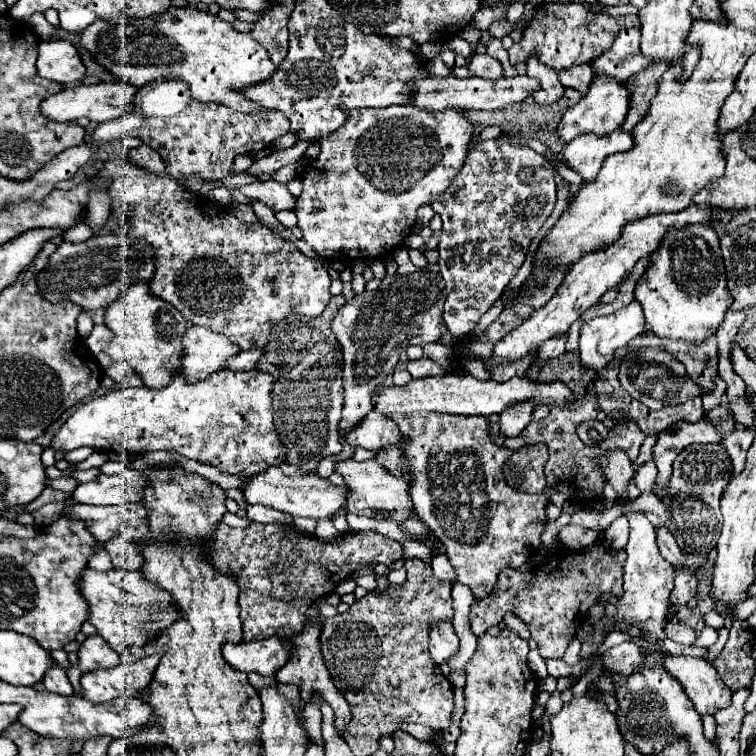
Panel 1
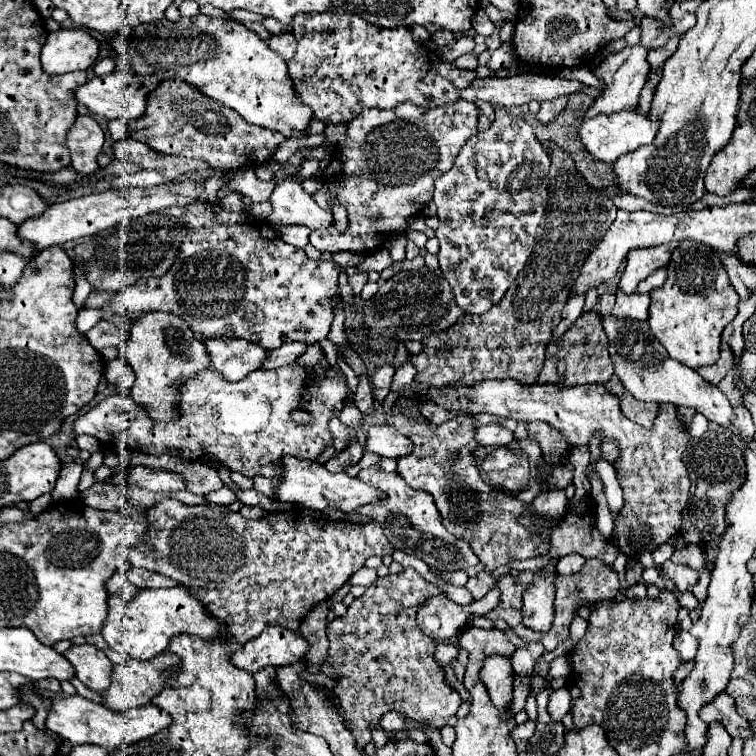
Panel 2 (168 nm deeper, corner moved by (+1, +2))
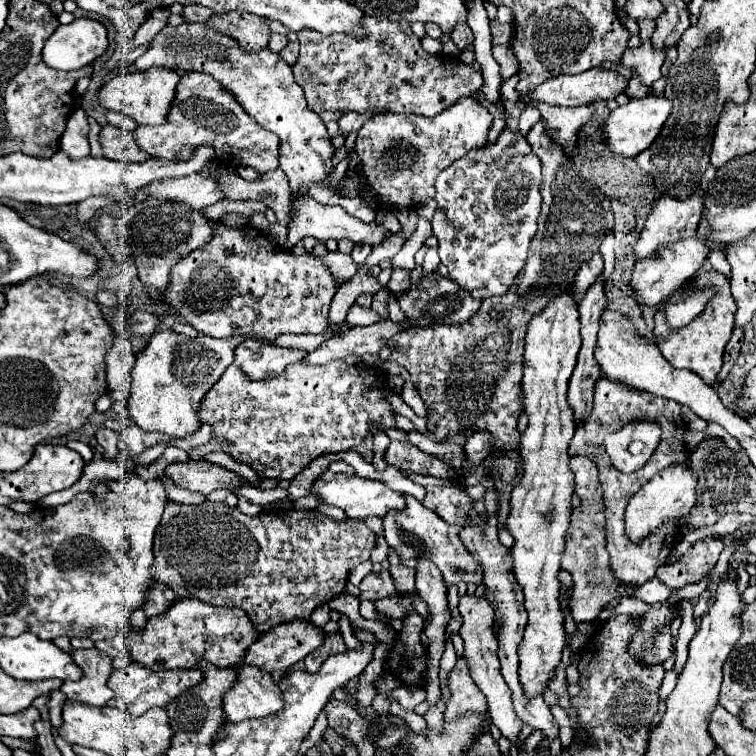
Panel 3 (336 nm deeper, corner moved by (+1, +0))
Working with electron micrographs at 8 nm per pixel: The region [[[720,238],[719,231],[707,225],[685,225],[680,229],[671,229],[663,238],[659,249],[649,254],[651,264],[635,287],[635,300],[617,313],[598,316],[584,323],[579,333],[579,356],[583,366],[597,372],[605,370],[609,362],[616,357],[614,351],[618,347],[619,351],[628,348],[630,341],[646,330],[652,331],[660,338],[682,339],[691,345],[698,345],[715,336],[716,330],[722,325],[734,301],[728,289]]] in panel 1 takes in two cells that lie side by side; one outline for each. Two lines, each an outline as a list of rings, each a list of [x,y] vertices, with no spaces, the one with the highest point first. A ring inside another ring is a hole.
[[[685,225],[680,229],[671,229],[663,238],[659,249],[649,254],[650,267],[635,287],[635,300],[642,305],[646,330],[660,338],[679,339],[691,345],[698,345],[715,336],[722,325],[728,310],[731,310],[734,298],[728,289],[726,268],[720,247],[719,231],[707,225]]]
[[[634,300],[630,305],[606,316],[598,316],[585,322],[580,331],[579,356],[583,366],[588,370],[605,370],[609,362],[616,357],[616,349],[619,351],[628,348],[628,344],[637,335],[646,331],[645,315],[642,305]]]

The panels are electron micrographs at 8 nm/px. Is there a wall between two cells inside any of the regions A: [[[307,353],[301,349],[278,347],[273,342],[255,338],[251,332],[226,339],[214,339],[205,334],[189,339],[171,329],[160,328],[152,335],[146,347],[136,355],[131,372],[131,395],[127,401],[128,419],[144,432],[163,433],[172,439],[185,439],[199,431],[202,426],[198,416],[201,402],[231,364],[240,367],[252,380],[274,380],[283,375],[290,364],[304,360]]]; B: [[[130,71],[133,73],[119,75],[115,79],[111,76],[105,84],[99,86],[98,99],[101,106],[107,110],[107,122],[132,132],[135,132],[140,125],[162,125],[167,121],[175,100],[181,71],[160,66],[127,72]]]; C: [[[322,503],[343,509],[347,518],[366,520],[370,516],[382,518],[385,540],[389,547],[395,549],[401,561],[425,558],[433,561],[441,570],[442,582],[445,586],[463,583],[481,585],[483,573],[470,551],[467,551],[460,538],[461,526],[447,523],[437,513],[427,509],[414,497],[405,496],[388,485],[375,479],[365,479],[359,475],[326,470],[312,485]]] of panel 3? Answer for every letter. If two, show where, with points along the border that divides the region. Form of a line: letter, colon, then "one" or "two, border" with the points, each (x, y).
A: two, border (254, 337), (246, 338), (234, 350), (234, 363)
B: two, border (107, 110), (123, 112), (139, 125)
C: two, border (406, 496), (403, 510), (390, 511), (382, 518)

